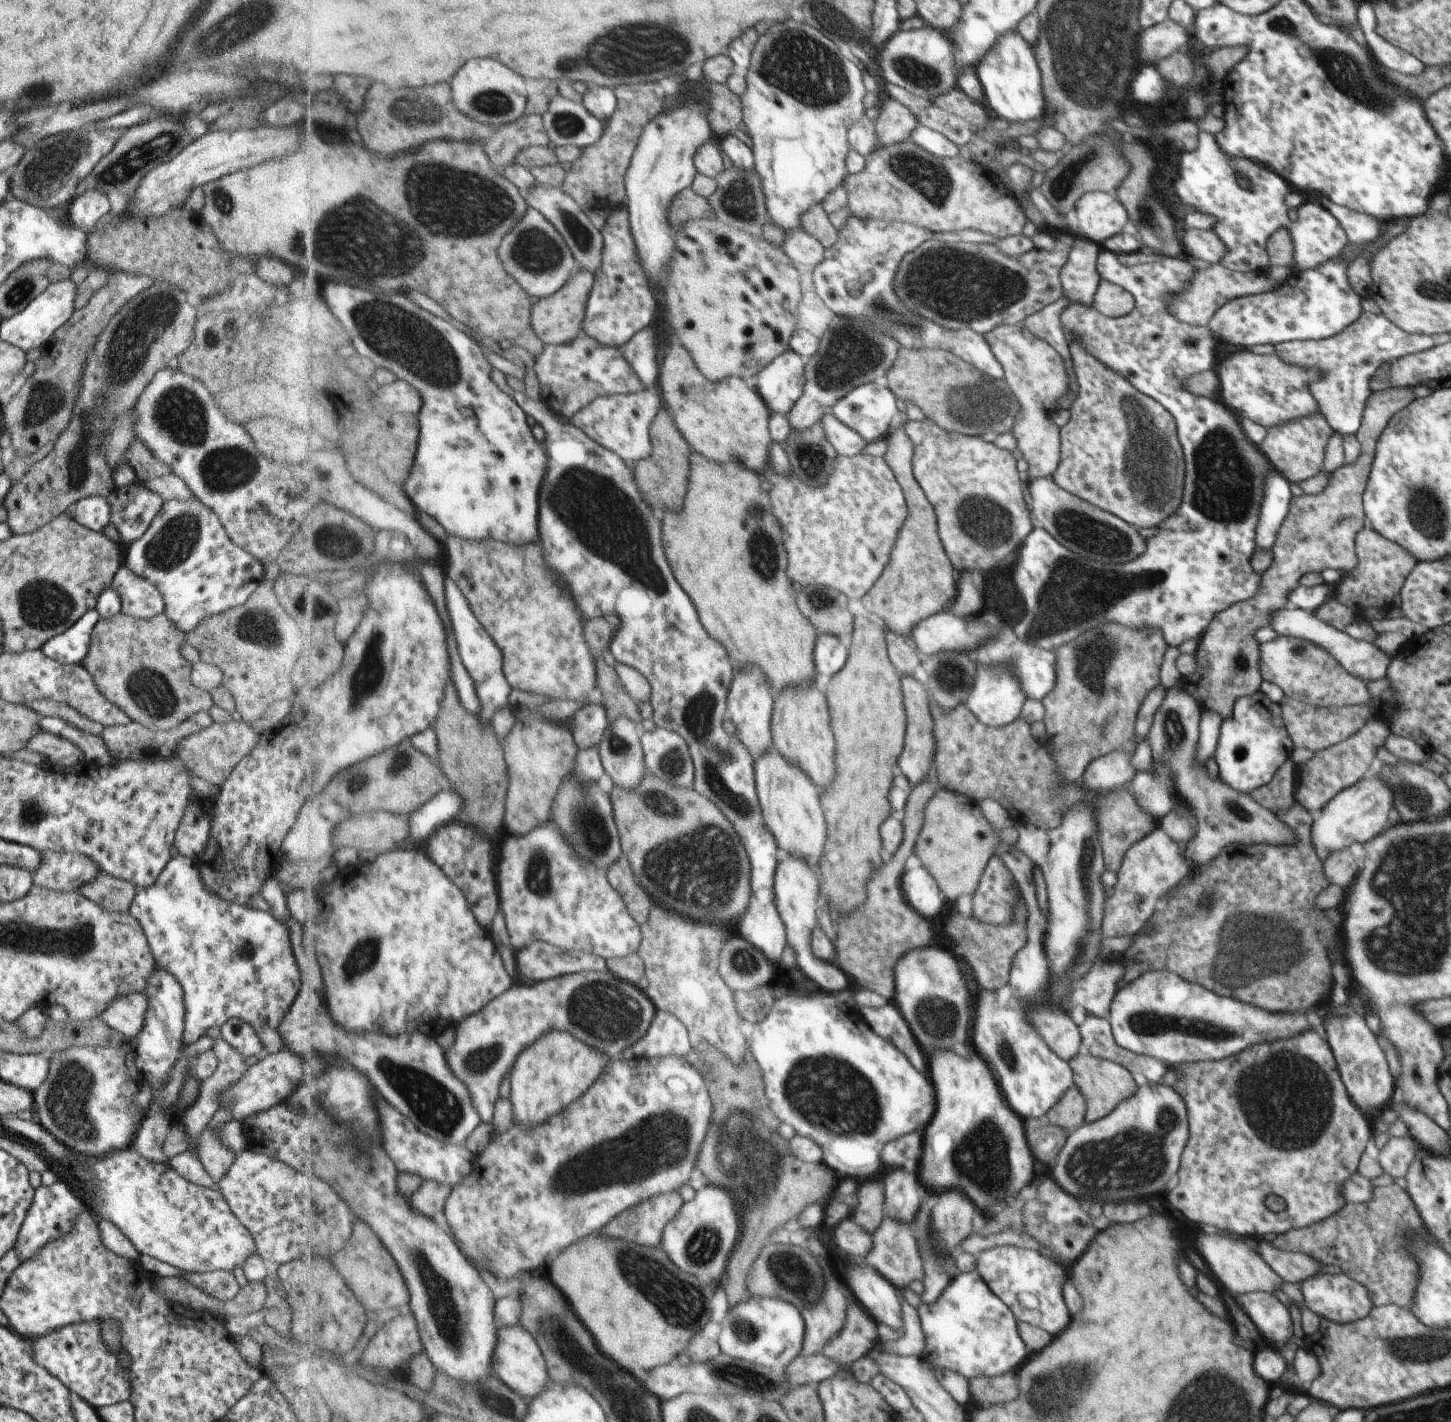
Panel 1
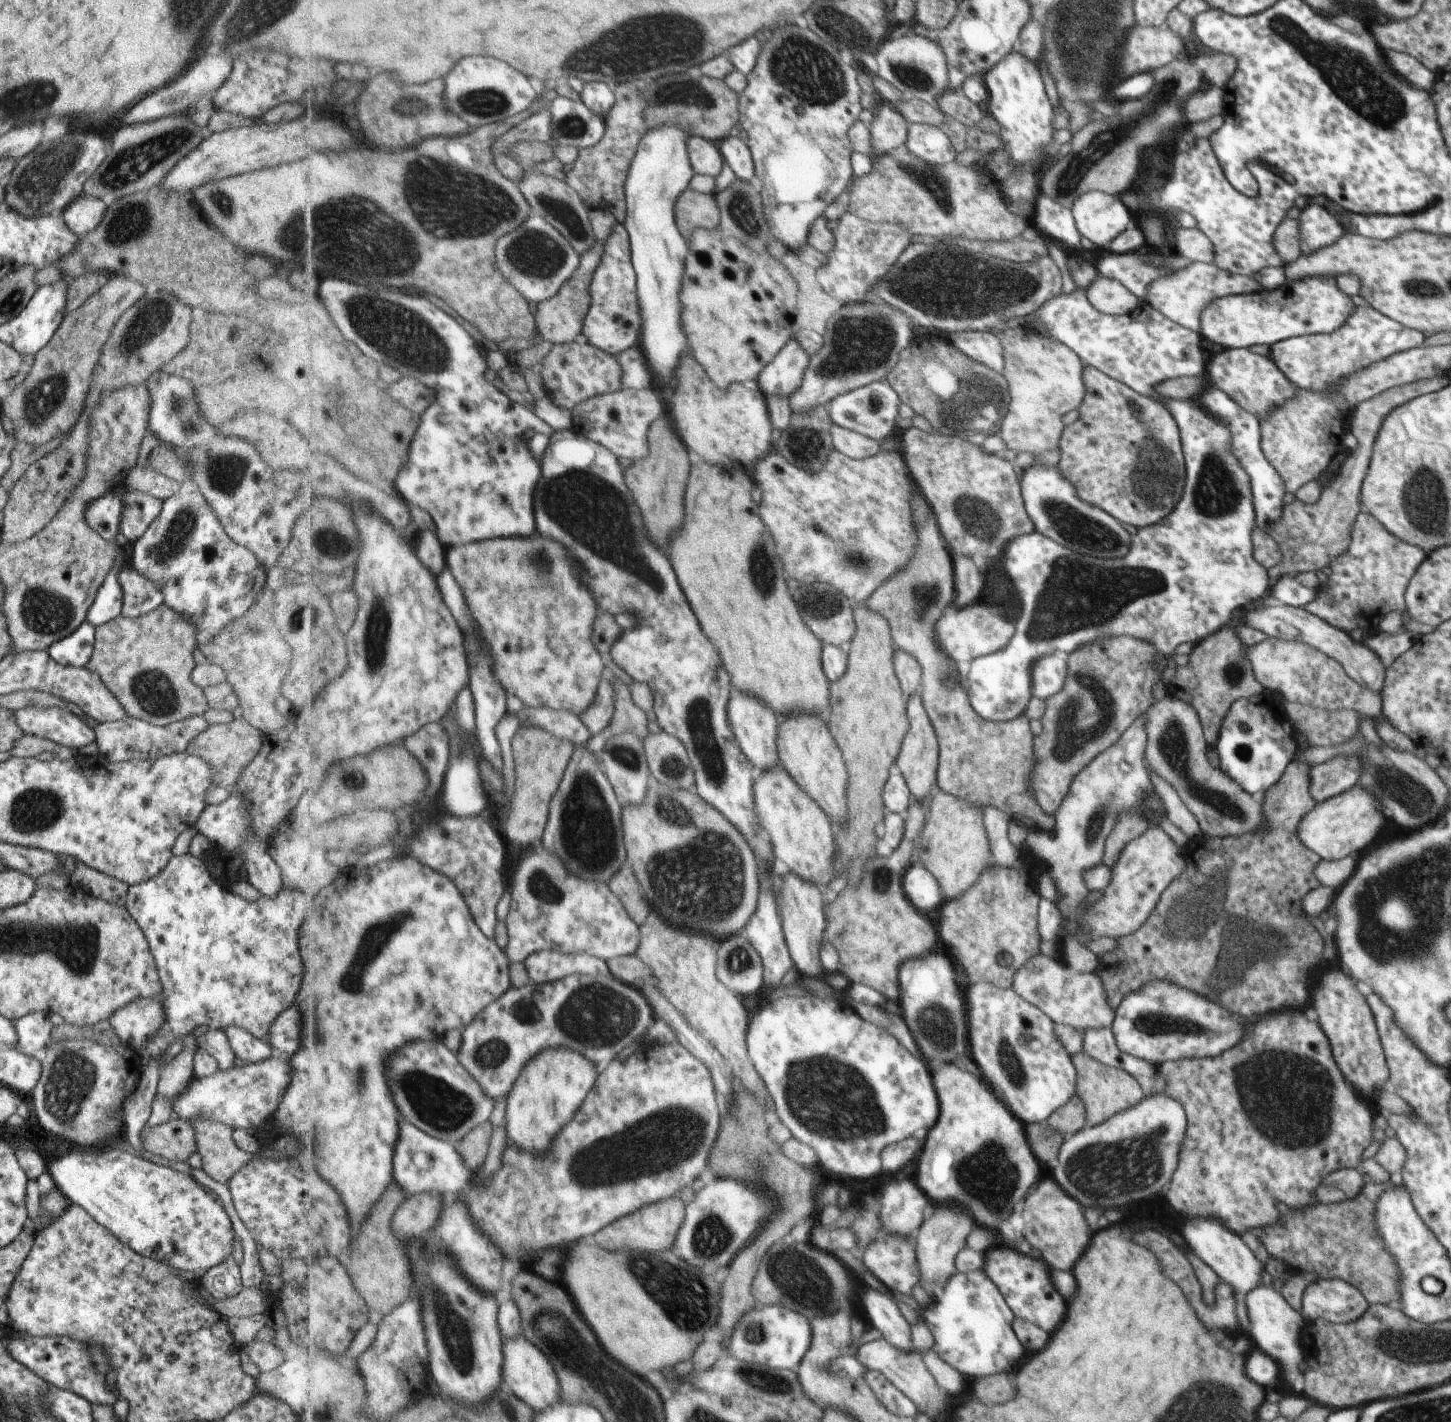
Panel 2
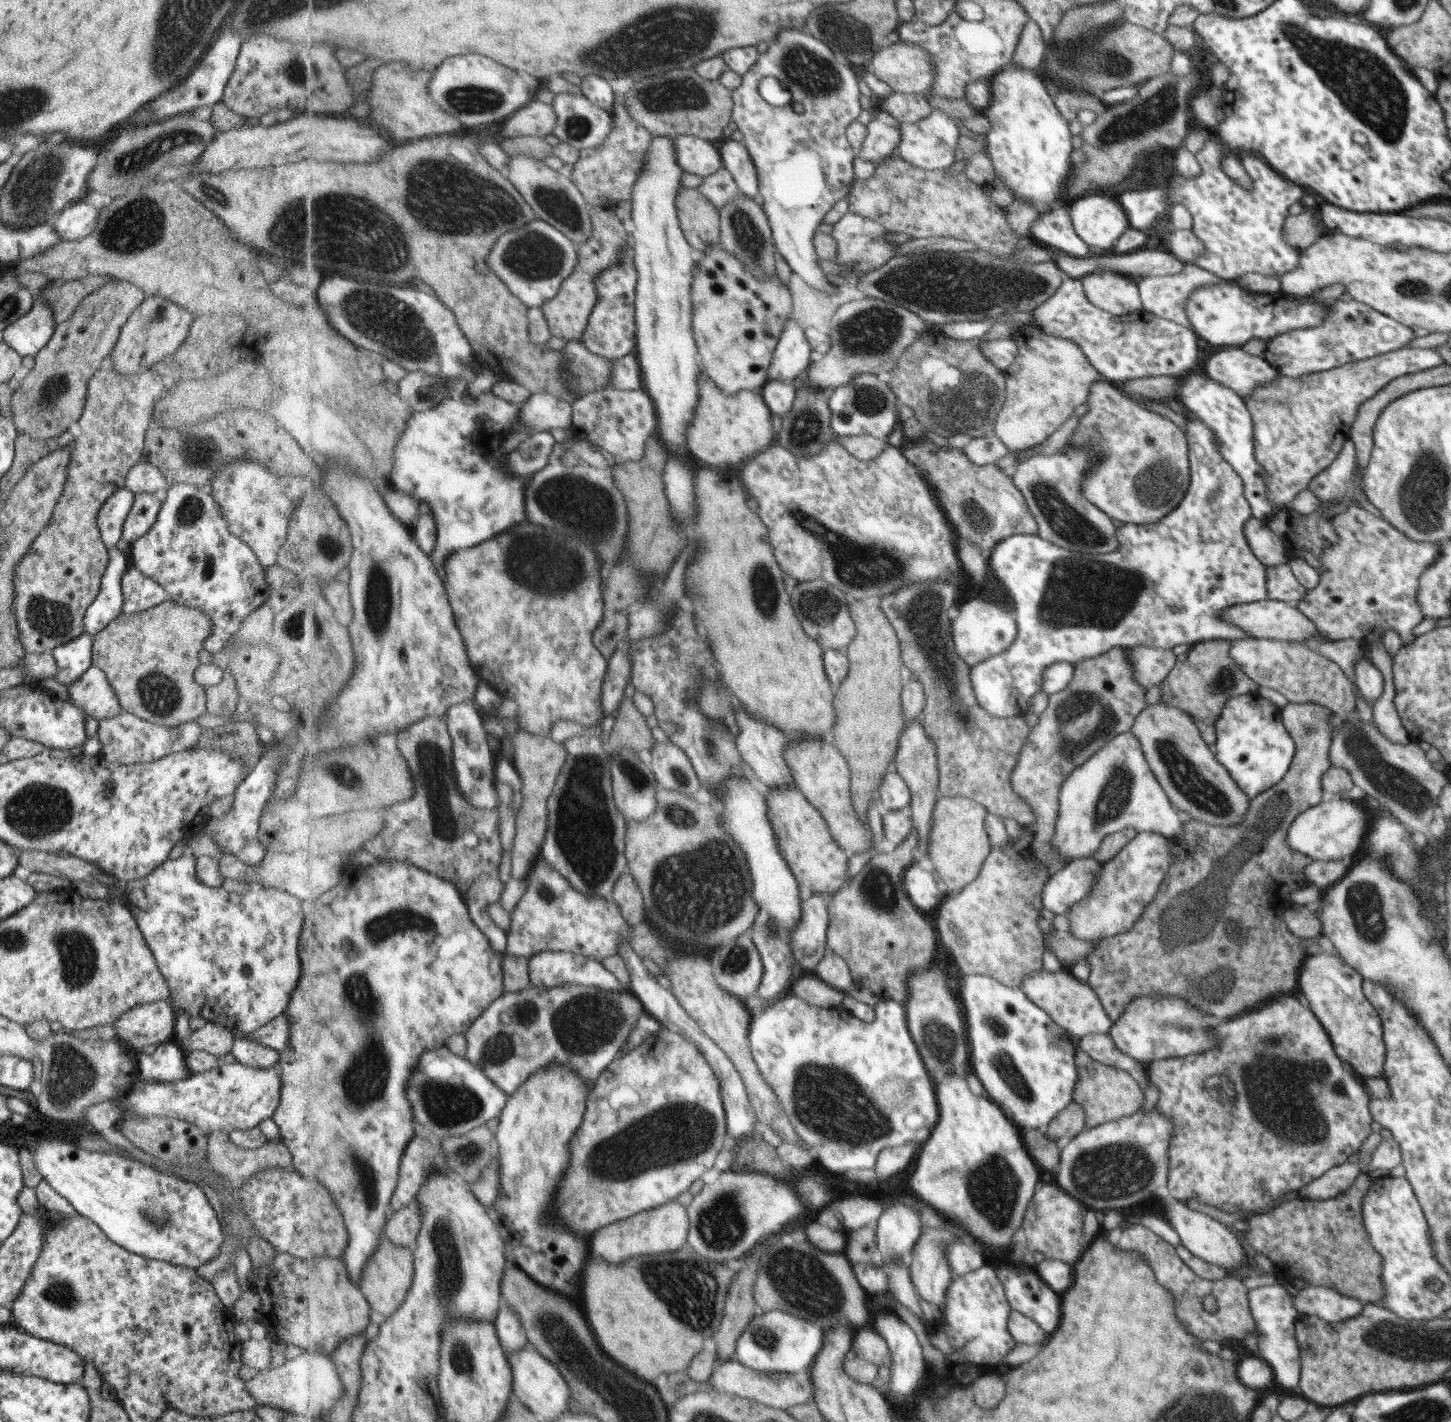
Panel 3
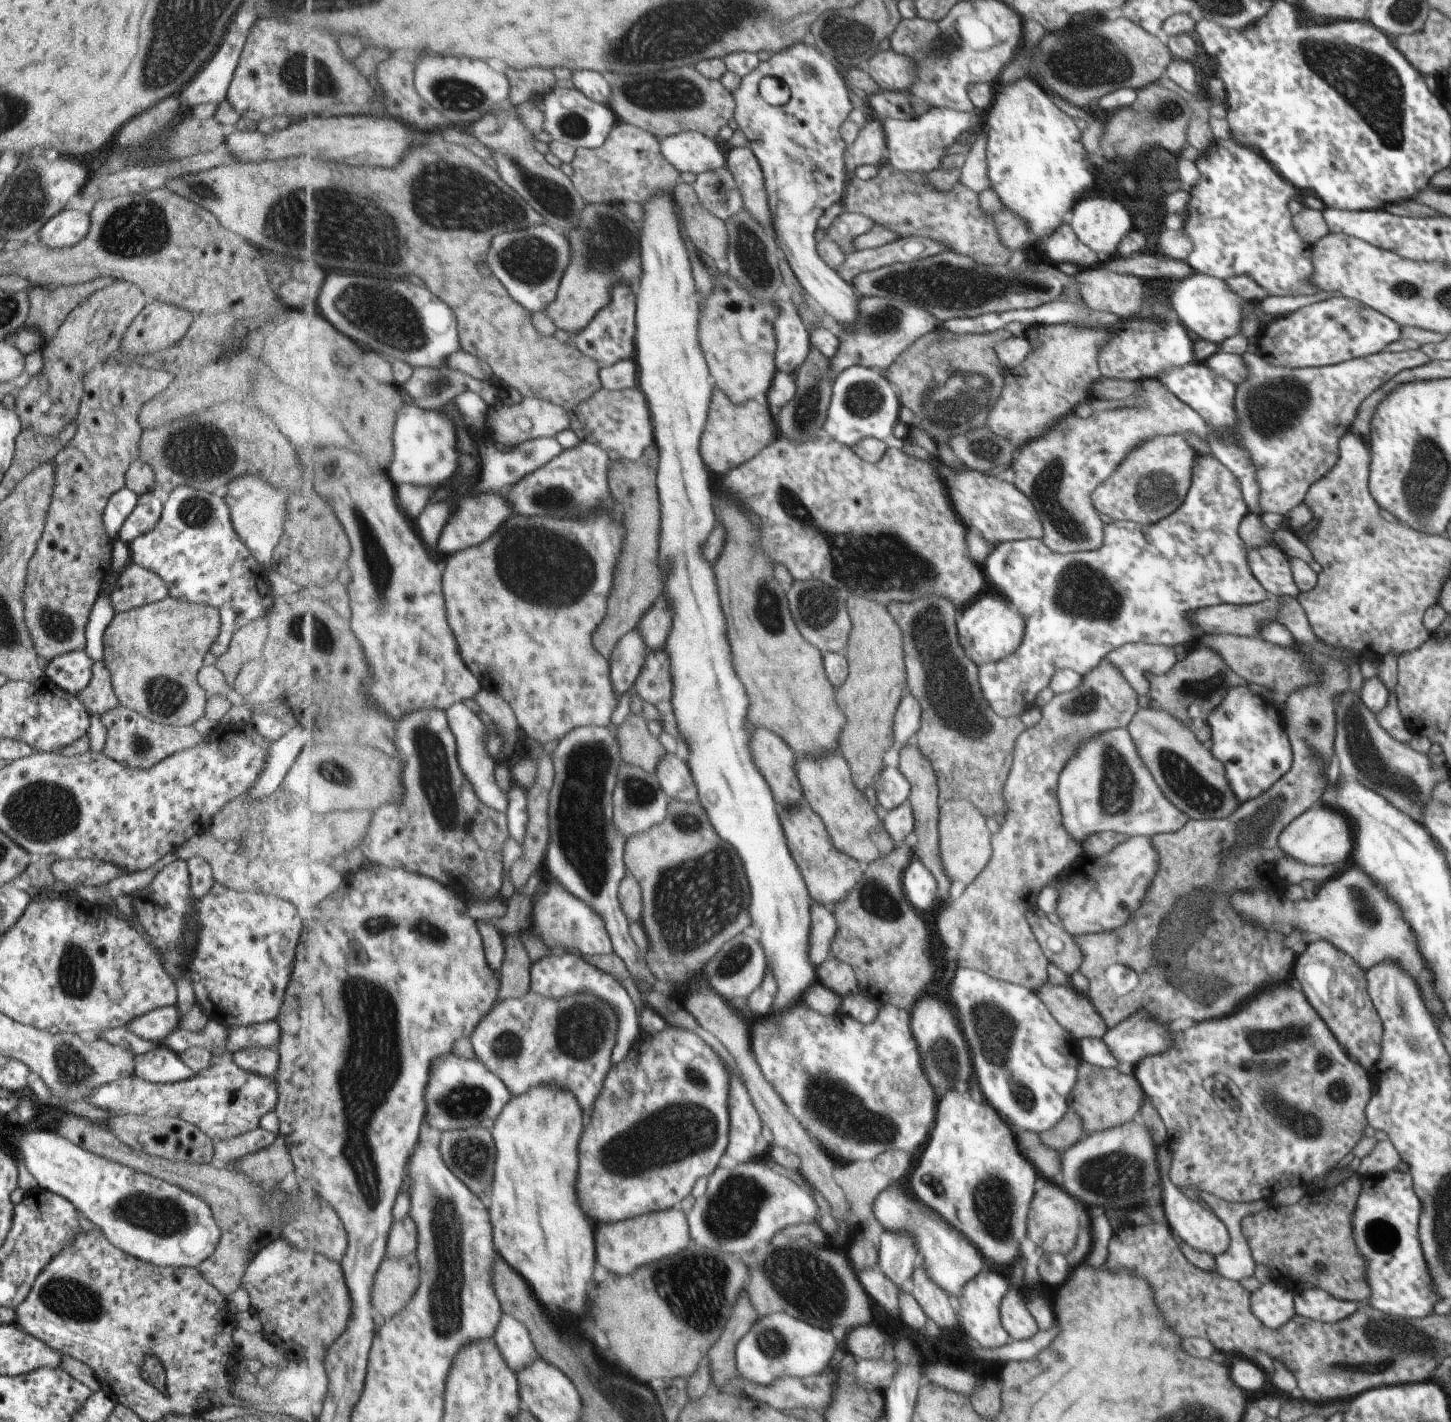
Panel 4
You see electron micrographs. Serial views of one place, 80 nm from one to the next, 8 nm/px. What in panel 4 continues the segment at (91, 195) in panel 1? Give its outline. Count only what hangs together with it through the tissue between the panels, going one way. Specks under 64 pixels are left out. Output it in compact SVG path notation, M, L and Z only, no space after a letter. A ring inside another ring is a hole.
M62 209L38 230L33 240L46 247L68 247L86 235L89 225L88 214L74 209Z

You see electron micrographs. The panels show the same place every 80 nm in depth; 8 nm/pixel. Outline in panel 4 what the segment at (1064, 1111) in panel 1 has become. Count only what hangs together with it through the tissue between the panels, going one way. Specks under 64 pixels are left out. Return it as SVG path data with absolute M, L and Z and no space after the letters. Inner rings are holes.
M1073 1108L1064 1114L1055 1126L1039 1134L1040 1141L1049 1148L1054 1148L1061 1155L1072 1144L1083 1137L1083 1121Z

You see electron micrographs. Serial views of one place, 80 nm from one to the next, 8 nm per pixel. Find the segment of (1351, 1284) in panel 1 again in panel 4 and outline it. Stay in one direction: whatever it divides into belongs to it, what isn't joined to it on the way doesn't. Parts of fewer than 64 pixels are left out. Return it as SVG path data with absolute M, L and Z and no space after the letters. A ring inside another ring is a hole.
M1315 1288L1298 1290L1295 1303L1299 1316L1329 1324L1347 1319L1359 1306L1356 1301L1342 1301Z

